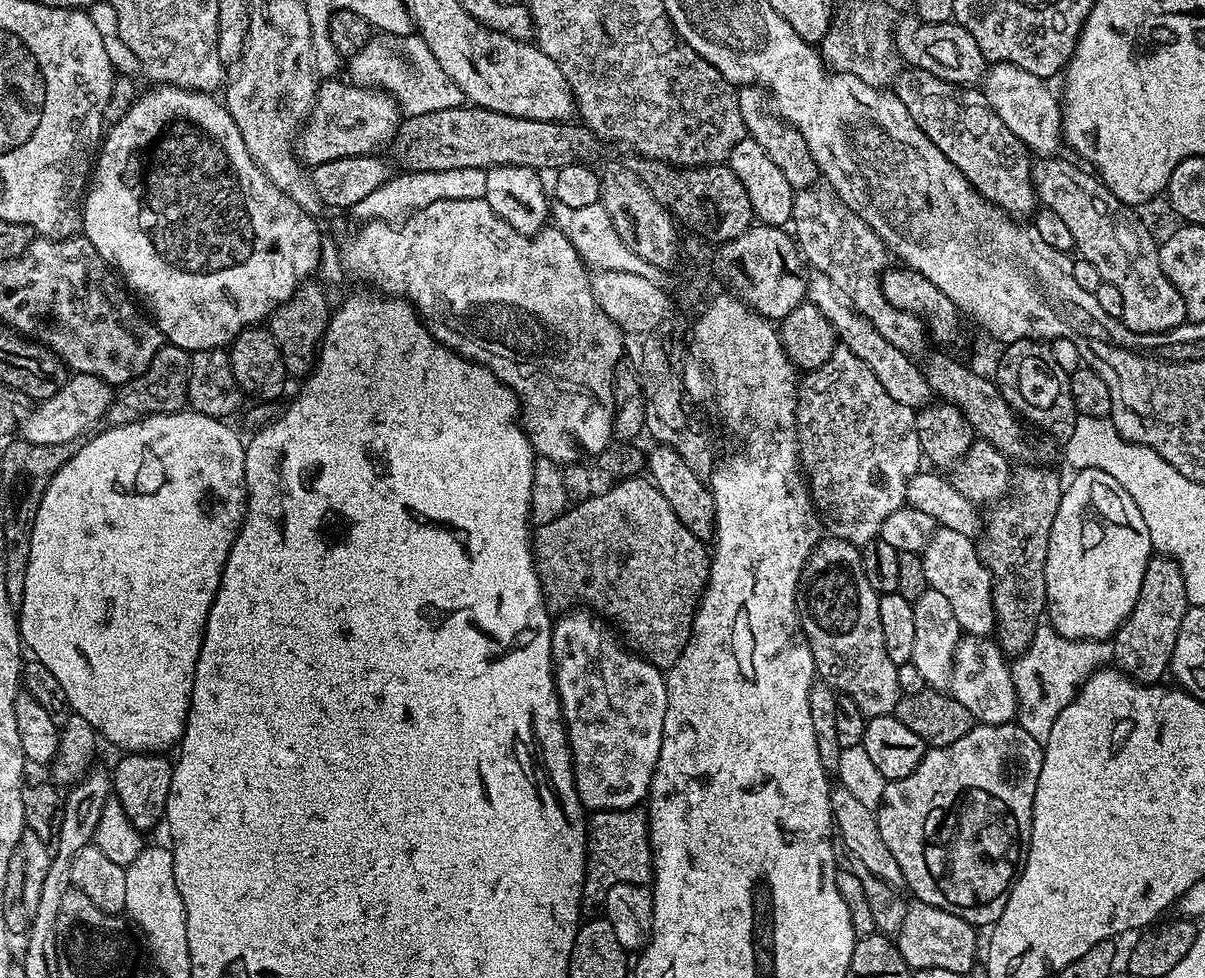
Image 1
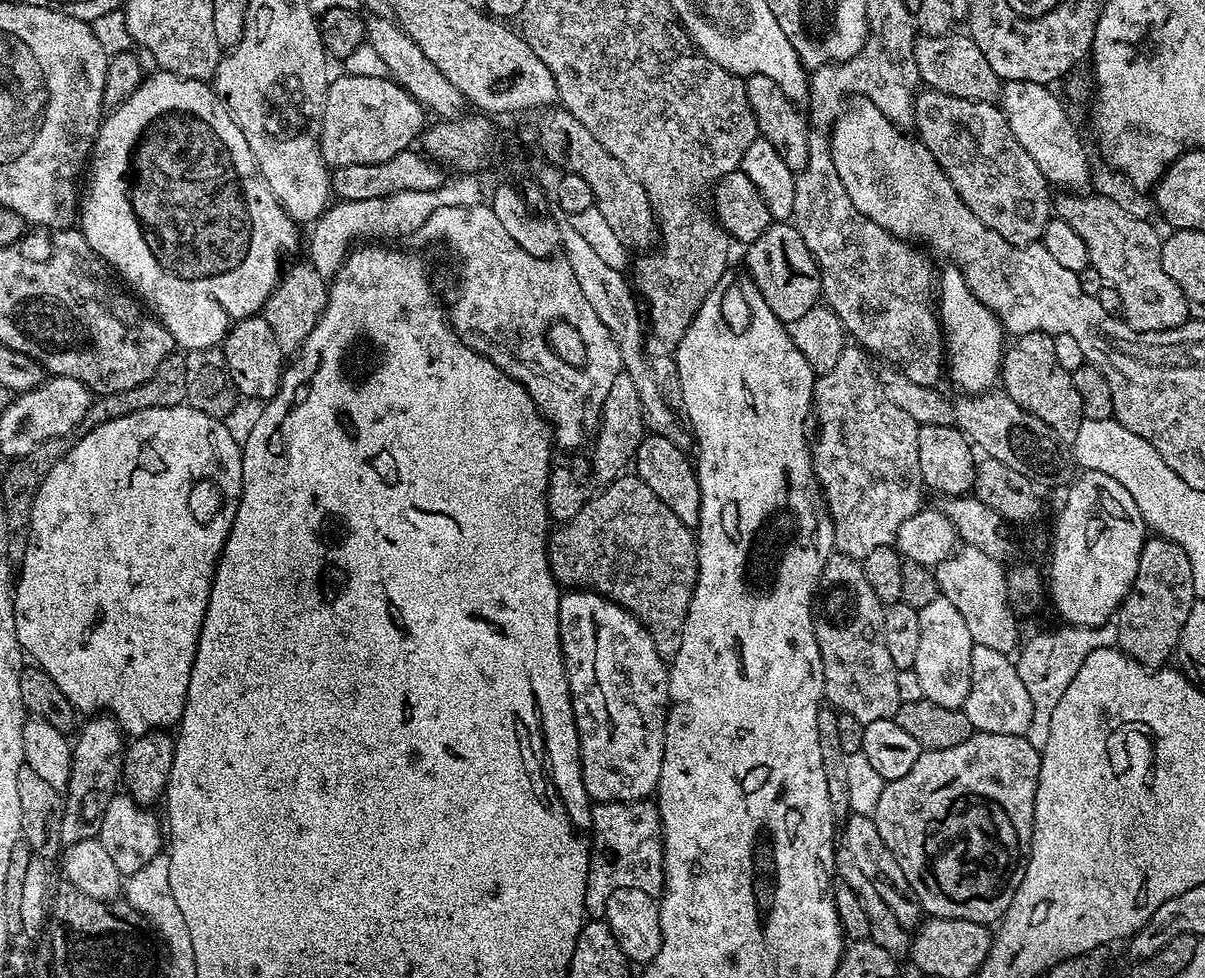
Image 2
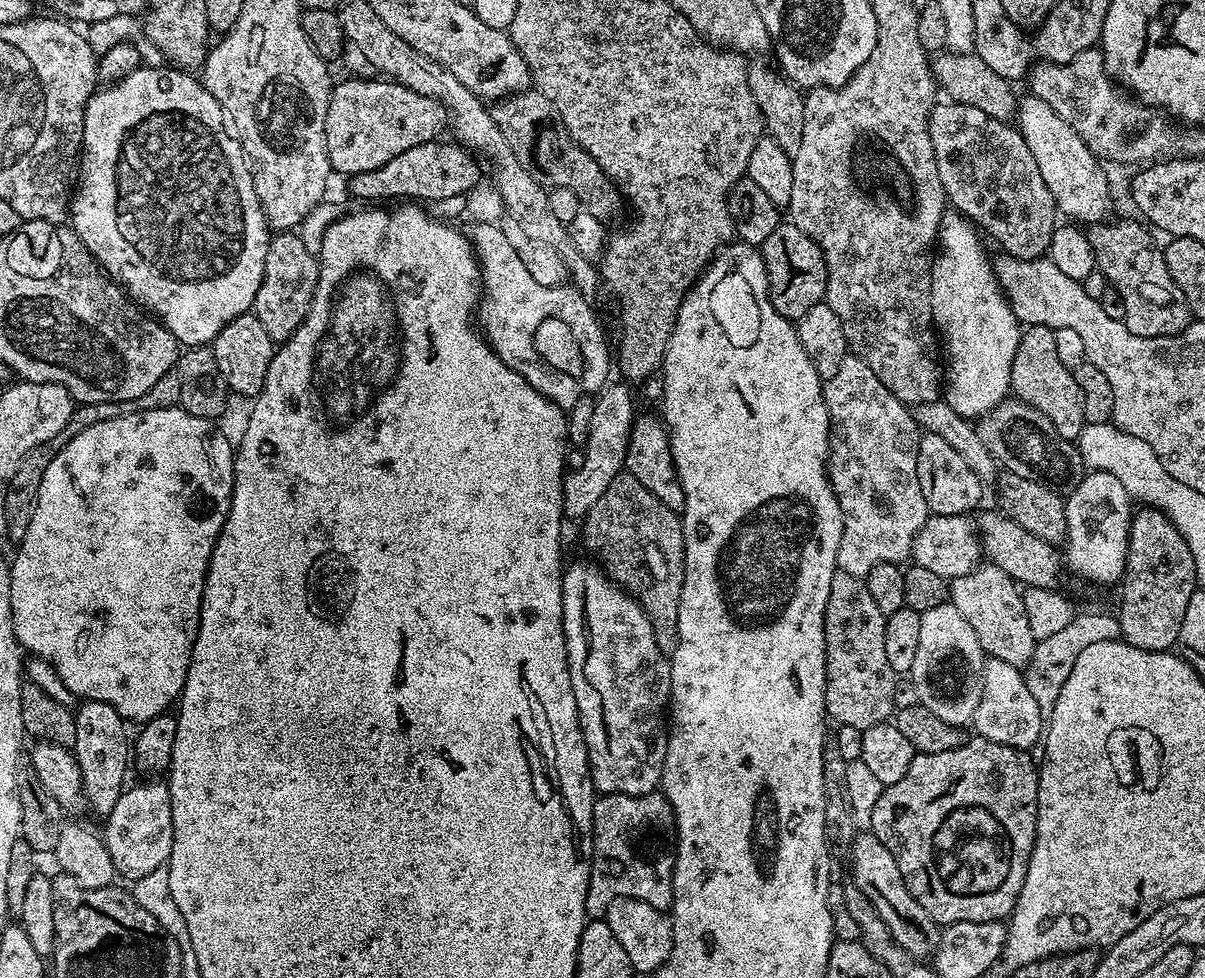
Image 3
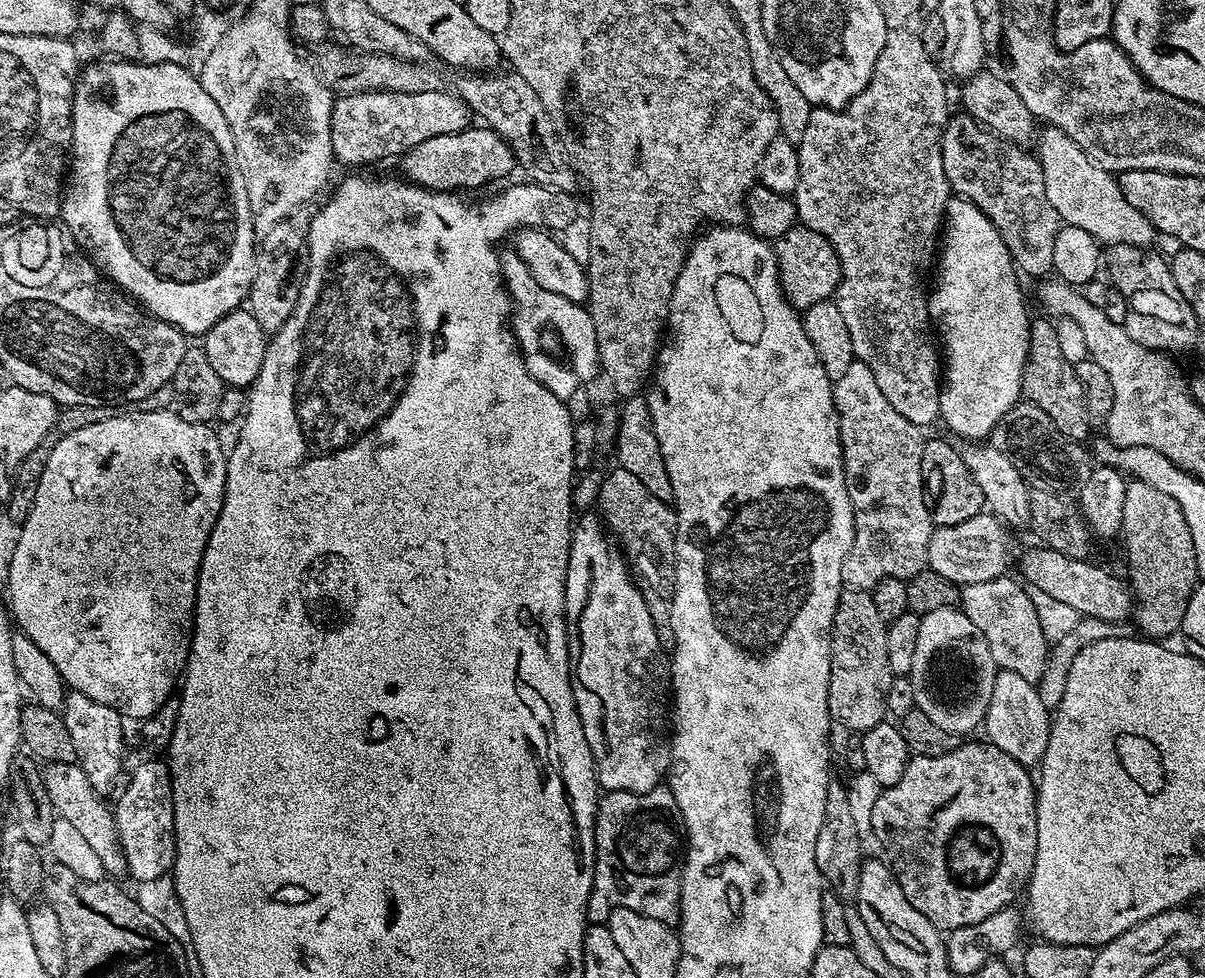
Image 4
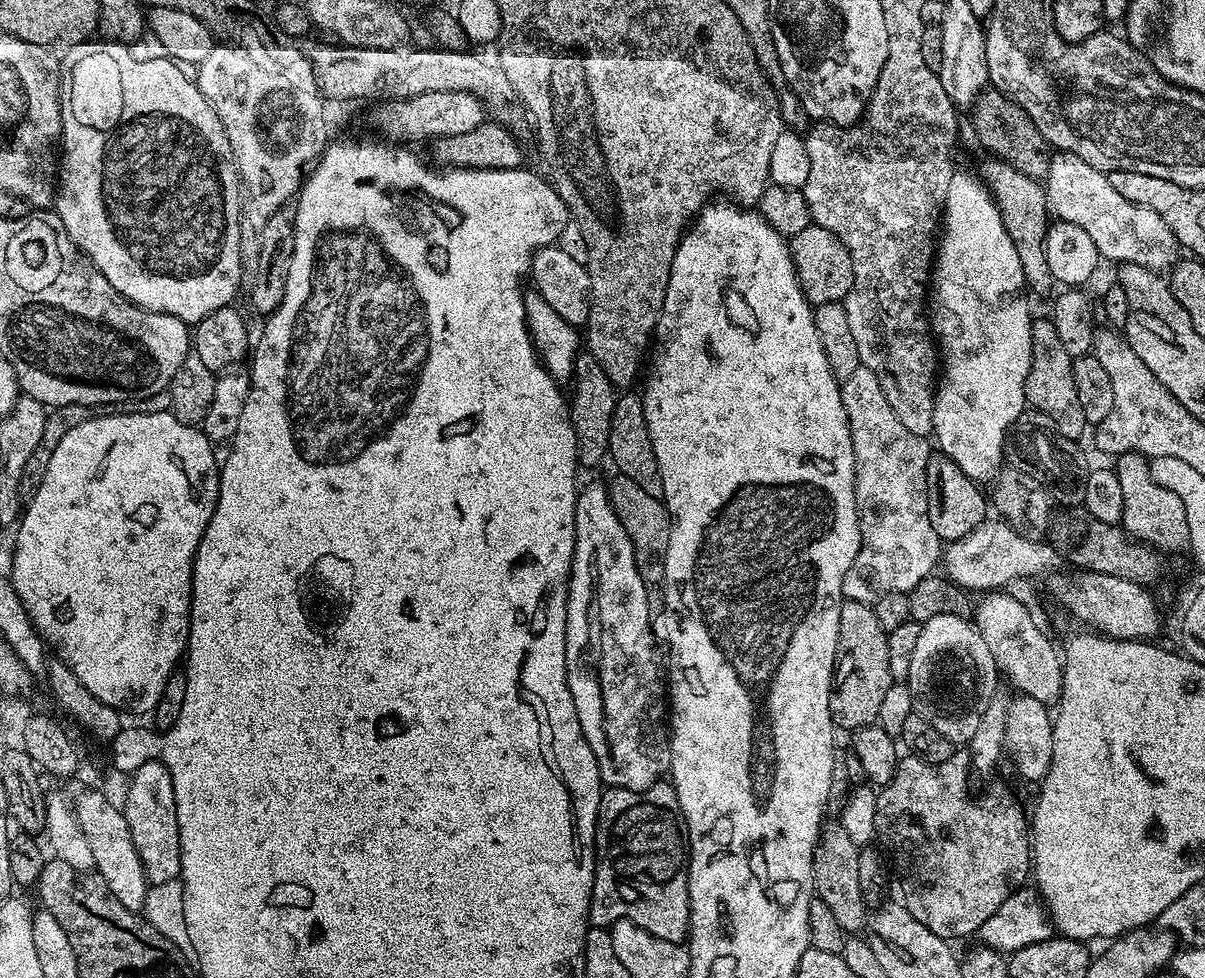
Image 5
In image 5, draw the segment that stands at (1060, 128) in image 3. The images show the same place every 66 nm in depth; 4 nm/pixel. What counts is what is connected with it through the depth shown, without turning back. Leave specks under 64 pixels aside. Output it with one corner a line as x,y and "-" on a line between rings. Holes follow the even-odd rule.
1059,150
1051,153
1046,193
1049,213
1056,220
1065,220
1086,230
1105,261
1116,260
1117,265
1137,264
1160,274
1164,272
1163,268
1171,269
1181,255
1182,249
1176,243
1174,234
1166,222
1158,218
1158,214
1126,202
1126,198
1122,198
1122,194
1110,186
1105,173
1082,162
1082,158
1074,154

